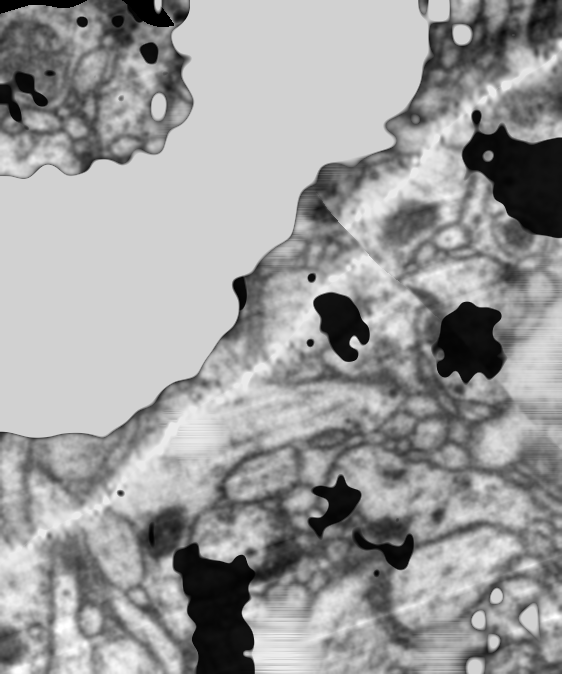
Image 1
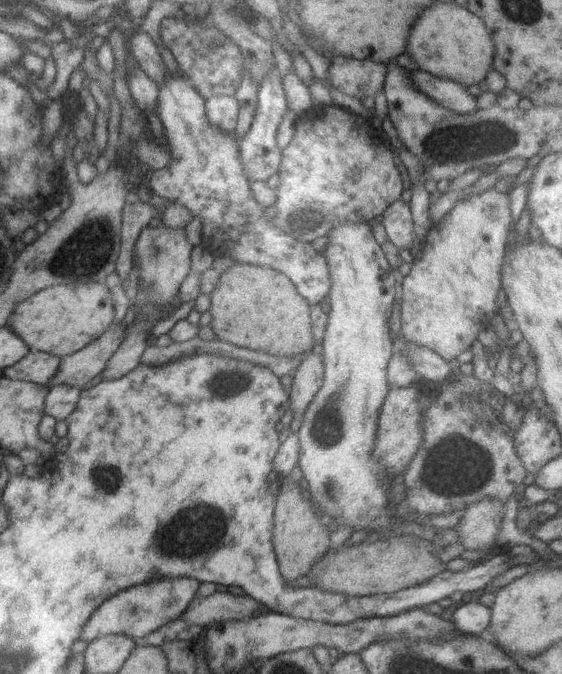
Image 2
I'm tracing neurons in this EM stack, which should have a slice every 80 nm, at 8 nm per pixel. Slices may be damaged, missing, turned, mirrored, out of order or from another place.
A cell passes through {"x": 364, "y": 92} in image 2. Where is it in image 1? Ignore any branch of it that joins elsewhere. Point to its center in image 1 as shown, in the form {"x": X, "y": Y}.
{"x": 539, "y": 290}

